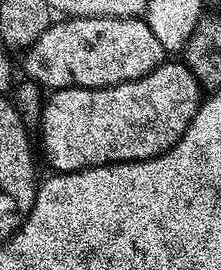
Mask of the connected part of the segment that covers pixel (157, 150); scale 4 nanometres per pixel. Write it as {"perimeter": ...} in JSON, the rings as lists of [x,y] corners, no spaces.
{"perimeter":[[[164,62],[159,64],[149,74],[145,74],[136,80],[130,80],[124,84],[118,84],[112,88],[56,88],[46,97],[45,105],[42,107],[41,125],[43,124],[43,152],[47,155],[47,160],[52,164],[56,173],[80,172],[86,168],[96,168],[102,164],[128,164],[130,160],[148,160],[154,156],[160,156],[169,151],[170,148],[189,130],[193,118],[197,114],[200,104],[205,99],[204,89],[201,87],[199,79],[193,74],[193,70],[187,68],[186,63],[170,64]]]}

